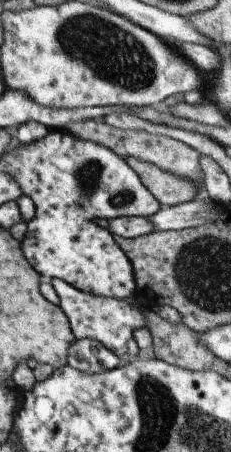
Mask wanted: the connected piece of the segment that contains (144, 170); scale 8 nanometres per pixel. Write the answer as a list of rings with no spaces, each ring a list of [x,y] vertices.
[[[126,157],[124,161],[159,205],[172,207],[192,199],[191,186],[182,180],[135,158]]]

